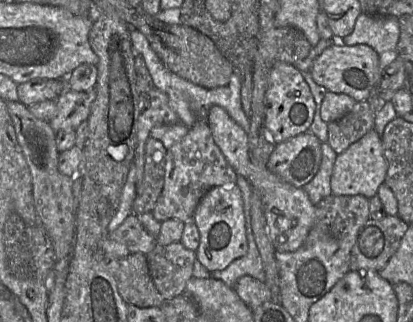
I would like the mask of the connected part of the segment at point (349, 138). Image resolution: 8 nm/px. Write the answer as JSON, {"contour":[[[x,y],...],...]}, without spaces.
{"contour":[[[367,101],[356,102],[352,110],[340,119],[328,123],[327,144],[338,155],[344,152],[351,144],[361,139],[375,127],[375,112],[370,108]]]}

